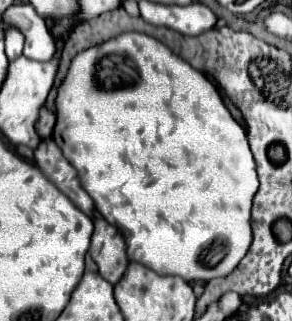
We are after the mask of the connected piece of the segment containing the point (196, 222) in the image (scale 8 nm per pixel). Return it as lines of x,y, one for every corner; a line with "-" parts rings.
123,33
115,39
109,39
95,49
85,49
83,53
75,55
71,61
71,67
67,71
67,77
63,79
57,95
57,123
53,129
53,139
61,147
65,159
77,169
77,177
83,185
83,189
89,193
89,197
95,203
95,209
117,229
125,231
129,239
127,243
127,255
131,261
137,261
149,269
153,269
159,275
177,275
185,281
209,281
215,277
229,275
239,261
245,257
249,245
251,245
251,203
253,195
259,189
257,171
253,153
247,143
247,135
243,127
231,117
229,109
225,107
217,87
197,69
193,69
187,61
183,61
179,55
175,55
167,45
161,41
143,35
143,33

